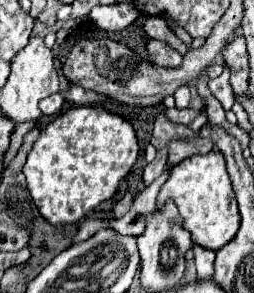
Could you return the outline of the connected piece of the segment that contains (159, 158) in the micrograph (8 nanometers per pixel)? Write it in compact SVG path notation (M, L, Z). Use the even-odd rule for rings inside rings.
M158 149L156 159L144 167L144 173L142 173L144 185L150 185L150 181L154 181L154 179L158 179L162 175L162 171L166 167L166 157L168 157L168 151L166 149Z

